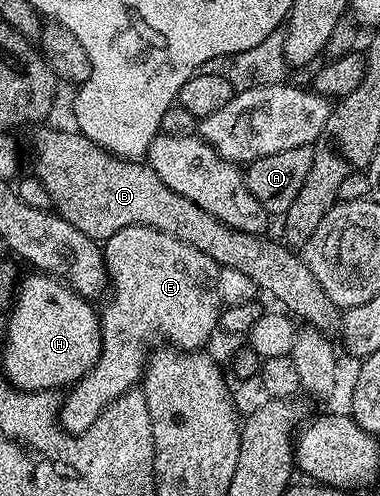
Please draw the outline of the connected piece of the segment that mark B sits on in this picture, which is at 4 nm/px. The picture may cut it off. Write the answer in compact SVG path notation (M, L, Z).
M71 130L36 132L33 174L45 192L49 192L54 213L69 220L77 232L85 232L85 236L96 240L106 240L113 236L113 232L121 232L121 228L157 228L197 248L197 252L205 252L205 256L212 258L218 266L245 272L256 288L262 293L264 290L272 294L284 306L280 307L294 315L300 323L316 326L324 332L331 332L334 326L336 329L340 325L340 307L329 300L325 288L317 284L317 276L309 272L294 249L263 234L246 234L229 228L229 224L221 224L217 216L209 216L205 208L197 208L193 200L185 200L181 192L173 192L173 188L169 188L169 184L165 184L165 180L161 180L161 176L157 176L146 161L119 158L93 144L93 140L84 134Z

